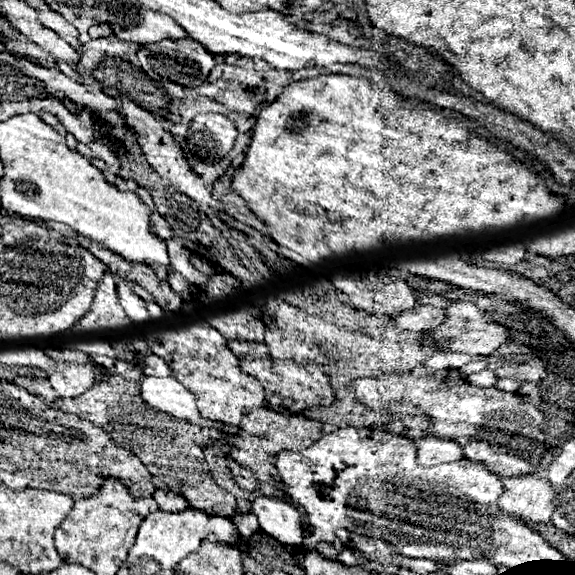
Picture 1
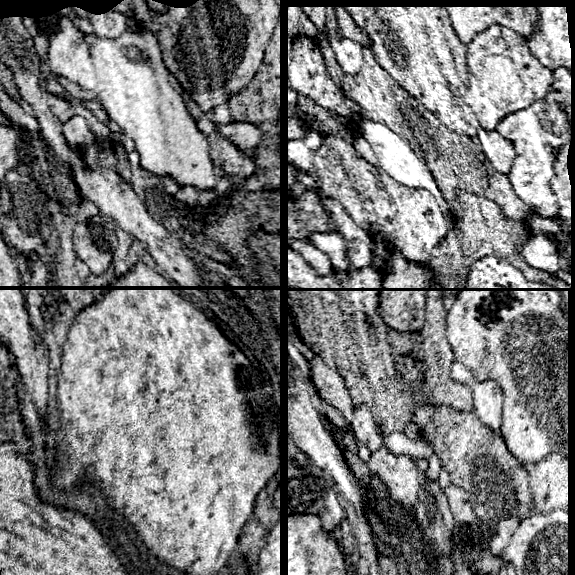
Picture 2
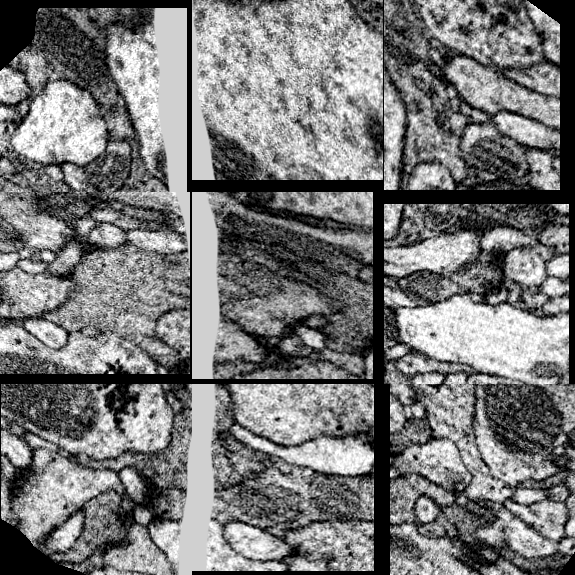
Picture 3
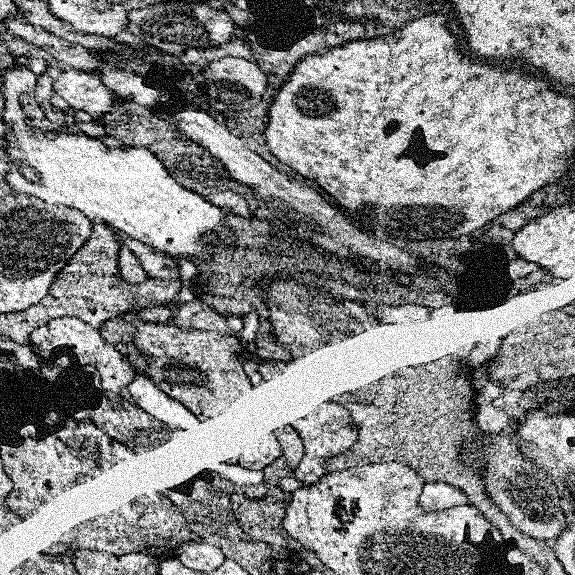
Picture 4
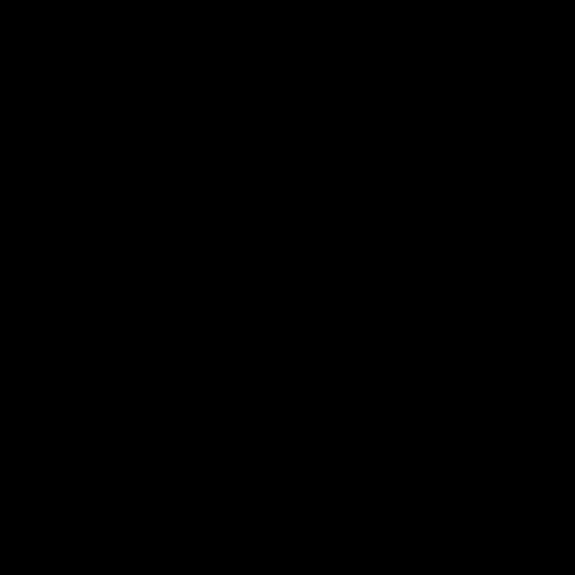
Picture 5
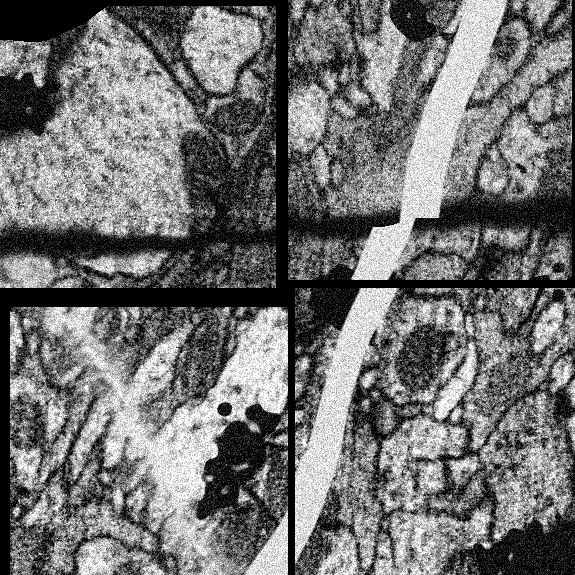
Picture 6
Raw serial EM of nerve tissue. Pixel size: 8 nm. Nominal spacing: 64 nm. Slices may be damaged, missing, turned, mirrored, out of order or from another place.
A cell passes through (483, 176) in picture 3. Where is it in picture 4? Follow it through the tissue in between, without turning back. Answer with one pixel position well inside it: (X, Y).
(172, 26)

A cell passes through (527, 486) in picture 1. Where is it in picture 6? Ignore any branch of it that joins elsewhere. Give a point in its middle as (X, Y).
(541, 107)

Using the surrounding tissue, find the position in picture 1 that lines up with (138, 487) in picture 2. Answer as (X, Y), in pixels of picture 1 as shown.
(455, 152)

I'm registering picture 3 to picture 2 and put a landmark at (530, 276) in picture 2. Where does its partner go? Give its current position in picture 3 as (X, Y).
(128, 453)

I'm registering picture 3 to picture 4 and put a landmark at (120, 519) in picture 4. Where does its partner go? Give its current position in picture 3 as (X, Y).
(358, 564)

